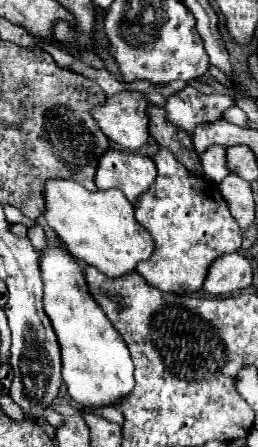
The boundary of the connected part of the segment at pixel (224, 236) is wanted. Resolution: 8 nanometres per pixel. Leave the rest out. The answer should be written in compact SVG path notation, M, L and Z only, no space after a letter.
M162 149L154 163L158 167L158 177L152 191L140 197L136 203L136 219L152 233L156 243L154 255L150 261L140 263L136 271L160 291L188 295L204 287L208 269L224 253L234 253L240 249L242 231L232 219L226 199L220 195L220 189L214 181L206 177L192 175L176 157Z

